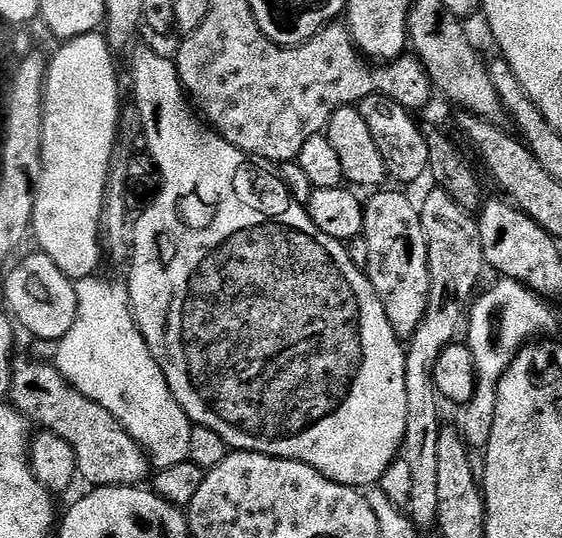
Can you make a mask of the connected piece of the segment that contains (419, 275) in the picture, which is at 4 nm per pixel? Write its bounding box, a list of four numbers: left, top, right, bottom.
[361,191,428,339]

